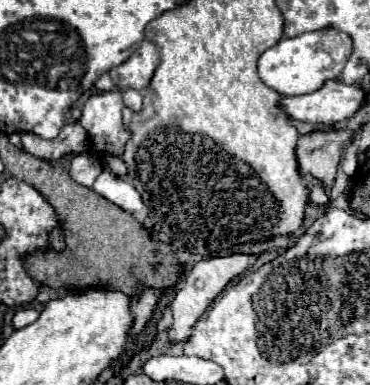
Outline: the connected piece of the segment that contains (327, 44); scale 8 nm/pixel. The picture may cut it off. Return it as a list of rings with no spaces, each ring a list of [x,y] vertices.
[[[336,29],[302,33],[298,37],[282,37],[274,47],[266,49],[258,59],[260,79],[280,95],[304,95],[316,91],[328,79],[336,79],[352,51],[352,39]]]

